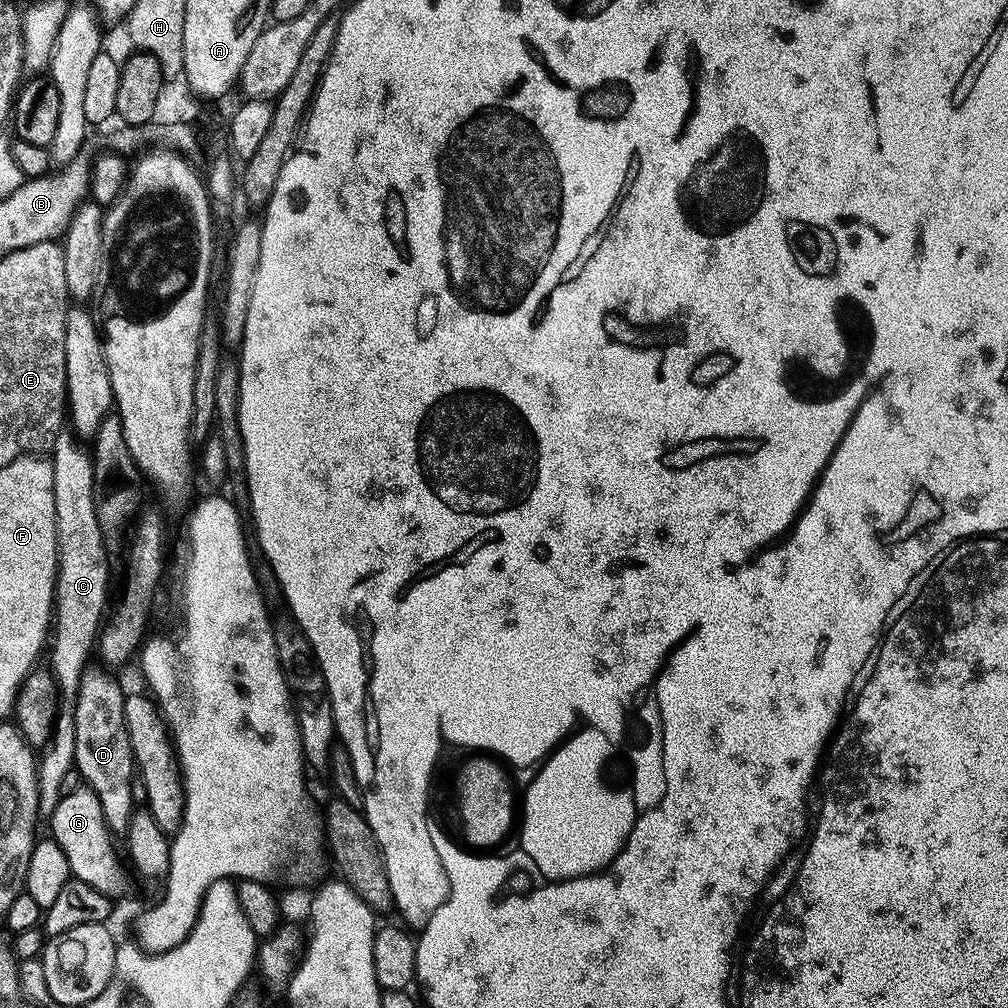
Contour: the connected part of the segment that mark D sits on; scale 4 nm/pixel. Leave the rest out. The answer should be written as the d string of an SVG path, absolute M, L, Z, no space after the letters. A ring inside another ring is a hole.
M100 666L87 667L79 682L79 690L72 706L75 718L75 762L81 779L102 806L103 820L109 832L116 836L125 835L129 820L136 808L135 760L129 736L125 730L125 689L107 669Z

